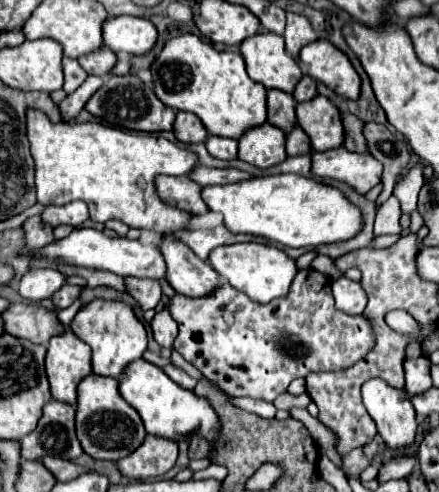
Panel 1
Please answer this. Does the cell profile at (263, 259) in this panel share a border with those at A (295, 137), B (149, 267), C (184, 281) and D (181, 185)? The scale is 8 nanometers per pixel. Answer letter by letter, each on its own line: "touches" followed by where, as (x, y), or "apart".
A: apart
B: apart
C: touches (215, 270)
D: apart

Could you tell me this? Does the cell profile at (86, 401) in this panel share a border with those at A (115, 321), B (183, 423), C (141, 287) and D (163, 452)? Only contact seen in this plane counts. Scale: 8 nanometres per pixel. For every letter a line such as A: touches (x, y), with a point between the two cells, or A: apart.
A: touches (105, 376)
B: touches (132, 407)
C: apart
D: touches (134, 450)

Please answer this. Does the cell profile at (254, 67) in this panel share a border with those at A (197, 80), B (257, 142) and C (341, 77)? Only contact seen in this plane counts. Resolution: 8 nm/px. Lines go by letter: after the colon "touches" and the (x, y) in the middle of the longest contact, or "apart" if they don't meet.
A: touches (248, 74)
B: apart
C: touches (300, 67)

